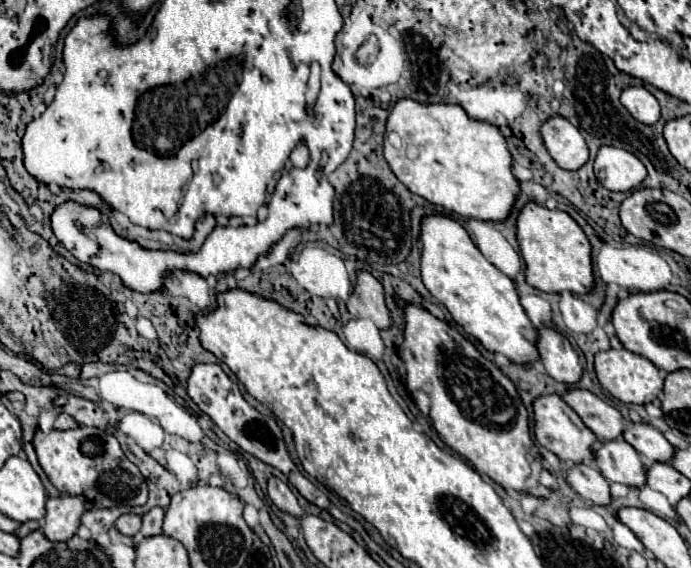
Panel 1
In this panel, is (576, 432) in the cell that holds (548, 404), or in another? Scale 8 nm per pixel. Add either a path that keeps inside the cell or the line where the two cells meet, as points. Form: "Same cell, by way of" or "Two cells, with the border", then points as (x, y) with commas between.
Same cell, by way of (560, 418)

